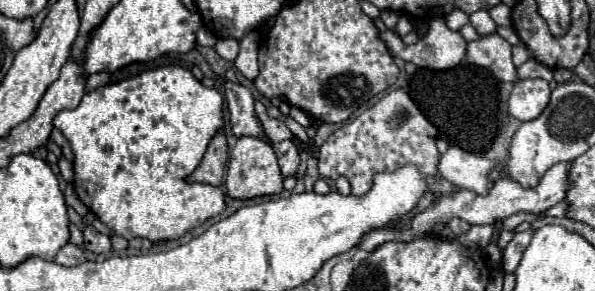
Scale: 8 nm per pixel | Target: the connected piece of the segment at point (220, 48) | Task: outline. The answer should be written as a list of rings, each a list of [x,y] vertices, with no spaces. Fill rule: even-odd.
[[[218,39],[214,49],[218,51],[220,57],[224,57],[228,61],[234,61],[236,55],[238,55],[238,41],[236,39]]]

